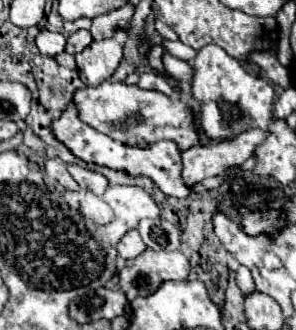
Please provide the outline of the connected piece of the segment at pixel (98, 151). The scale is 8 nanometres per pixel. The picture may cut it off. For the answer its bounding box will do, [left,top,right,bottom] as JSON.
[53,102,193,198]

